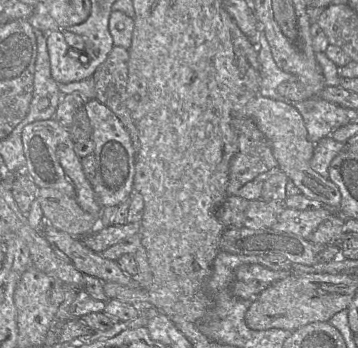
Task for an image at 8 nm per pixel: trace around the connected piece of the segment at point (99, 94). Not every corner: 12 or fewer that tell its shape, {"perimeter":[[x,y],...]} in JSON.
{"perimeter":[[114,45],[92,78],[95,99],[118,117],[131,137],[138,131],[126,106],[129,51]]}

